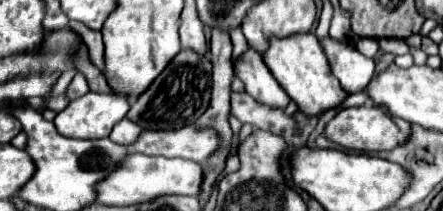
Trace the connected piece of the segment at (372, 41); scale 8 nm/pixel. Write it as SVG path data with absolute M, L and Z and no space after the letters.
M360 38L360 40L356 42L356 48L362 50L364 56L374 58L376 52L378 52L378 40L376 40L376 38Z

